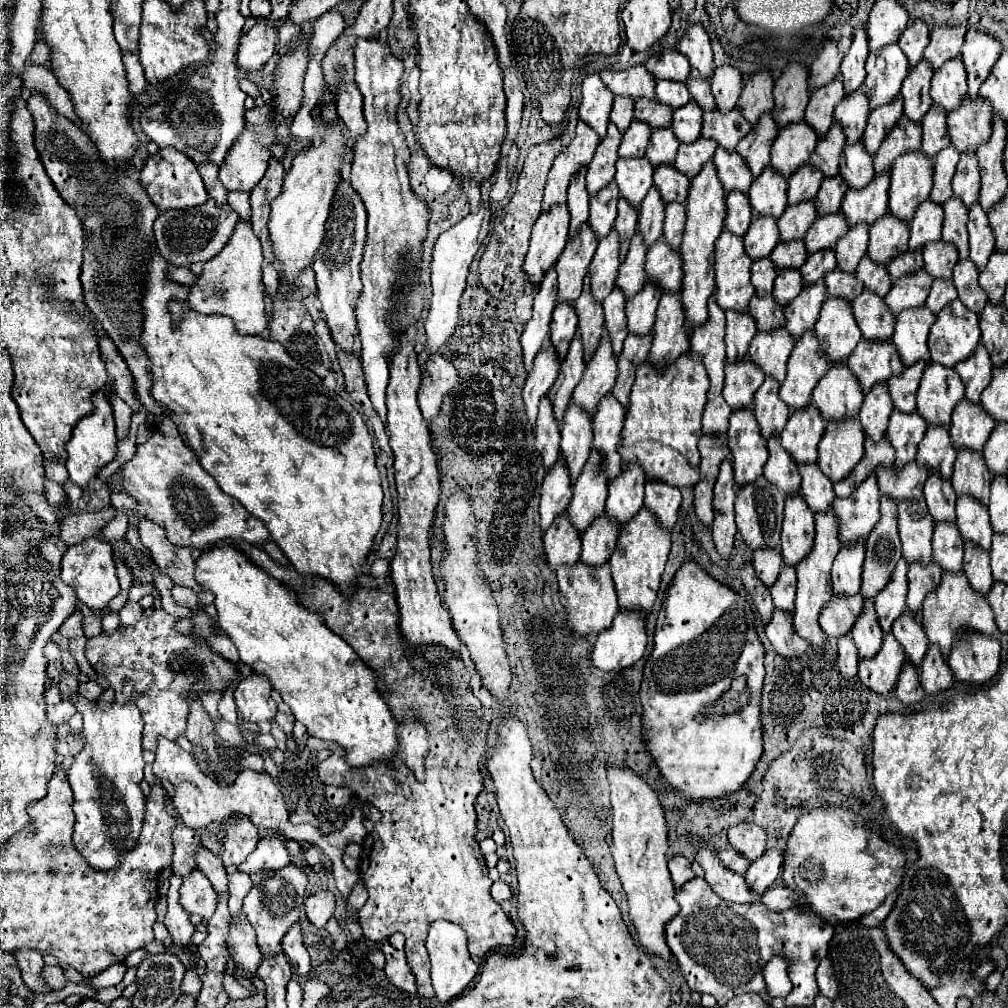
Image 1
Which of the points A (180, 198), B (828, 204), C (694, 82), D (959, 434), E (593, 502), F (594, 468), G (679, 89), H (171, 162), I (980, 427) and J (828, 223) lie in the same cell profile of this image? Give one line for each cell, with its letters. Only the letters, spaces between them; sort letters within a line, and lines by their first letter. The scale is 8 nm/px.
A H
B
C
D I
E F
G
J

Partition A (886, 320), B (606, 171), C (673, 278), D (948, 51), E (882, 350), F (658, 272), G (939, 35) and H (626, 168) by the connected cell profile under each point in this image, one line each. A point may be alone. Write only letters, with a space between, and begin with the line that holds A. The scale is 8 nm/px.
A
B
C F
D G
E
H

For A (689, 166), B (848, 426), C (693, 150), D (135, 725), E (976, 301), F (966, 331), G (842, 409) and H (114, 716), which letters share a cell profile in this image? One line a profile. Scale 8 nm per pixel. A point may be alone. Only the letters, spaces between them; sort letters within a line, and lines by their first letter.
A C
B
D H
E
F
G

